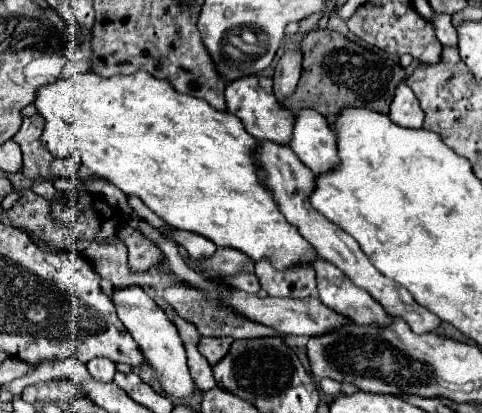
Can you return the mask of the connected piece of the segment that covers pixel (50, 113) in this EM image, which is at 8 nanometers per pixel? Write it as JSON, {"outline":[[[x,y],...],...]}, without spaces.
{"outline":[[[96,72],[76,74],[68,80],[40,86],[34,106],[46,122],[42,144],[52,156],[68,158],[78,152],[88,170],[106,178],[124,194],[140,196],[142,202],[170,226],[196,232],[216,246],[242,250],[252,260],[270,258],[276,268],[288,268],[316,258],[312,246],[286,222],[270,192],[258,182],[254,166],[254,148],[258,140],[244,130],[234,114],[220,112],[202,98],[180,94],[170,88],[168,80],[154,80],[148,72],[110,78],[98,76]]]}

